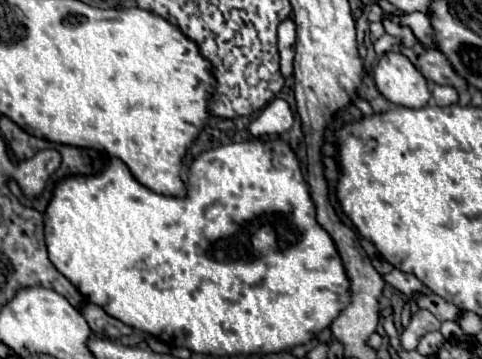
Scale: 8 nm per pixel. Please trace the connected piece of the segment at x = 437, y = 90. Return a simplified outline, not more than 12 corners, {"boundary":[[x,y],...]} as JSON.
{"boundary":[[451,86],[434,87],[432,97],[440,107],[458,103]]}

